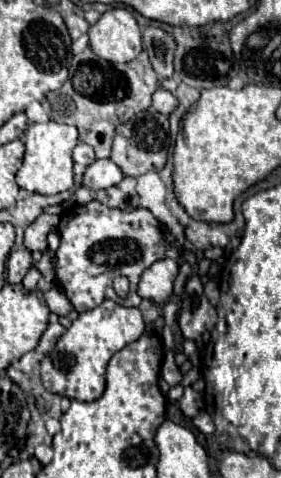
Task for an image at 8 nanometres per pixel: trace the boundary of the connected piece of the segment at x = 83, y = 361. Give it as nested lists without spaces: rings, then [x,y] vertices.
[[[107,299],[99,307],[81,313],[59,337],[53,351],[41,361],[41,379],[47,391],[77,399],[95,401],[105,391],[105,369],[109,359],[127,343],[137,341],[145,331],[145,321],[137,307],[123,307]]]

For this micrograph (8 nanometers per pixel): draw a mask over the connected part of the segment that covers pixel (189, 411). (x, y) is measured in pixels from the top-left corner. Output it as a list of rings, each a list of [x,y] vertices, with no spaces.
[[[185,387],[185,393],[183,393],[183,397],[179,399],[179,407],[181,407],[181,411],[183,411],[183,415],[185,415],[187,419],[193,419],[193,417],[197,415],[195,395],[197,395],[197,393],[195,393],[191,387]]]

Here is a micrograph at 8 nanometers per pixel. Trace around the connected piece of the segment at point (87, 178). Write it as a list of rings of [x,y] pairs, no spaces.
[[[97,159],[91,163],[83,175],[83,187],[91,191],[99,189],[109,189],[117,183],[121,183],[123,173],[121,169],[111,161],[111,159]]]

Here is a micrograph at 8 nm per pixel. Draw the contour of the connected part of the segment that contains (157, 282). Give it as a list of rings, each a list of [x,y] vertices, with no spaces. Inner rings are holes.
[[[175,259],[157,261],[143,273],[137,287],[137,295],[141,299],[149,299],[151,303],[165,303],[173,293],[177,269],[179,265]]]

